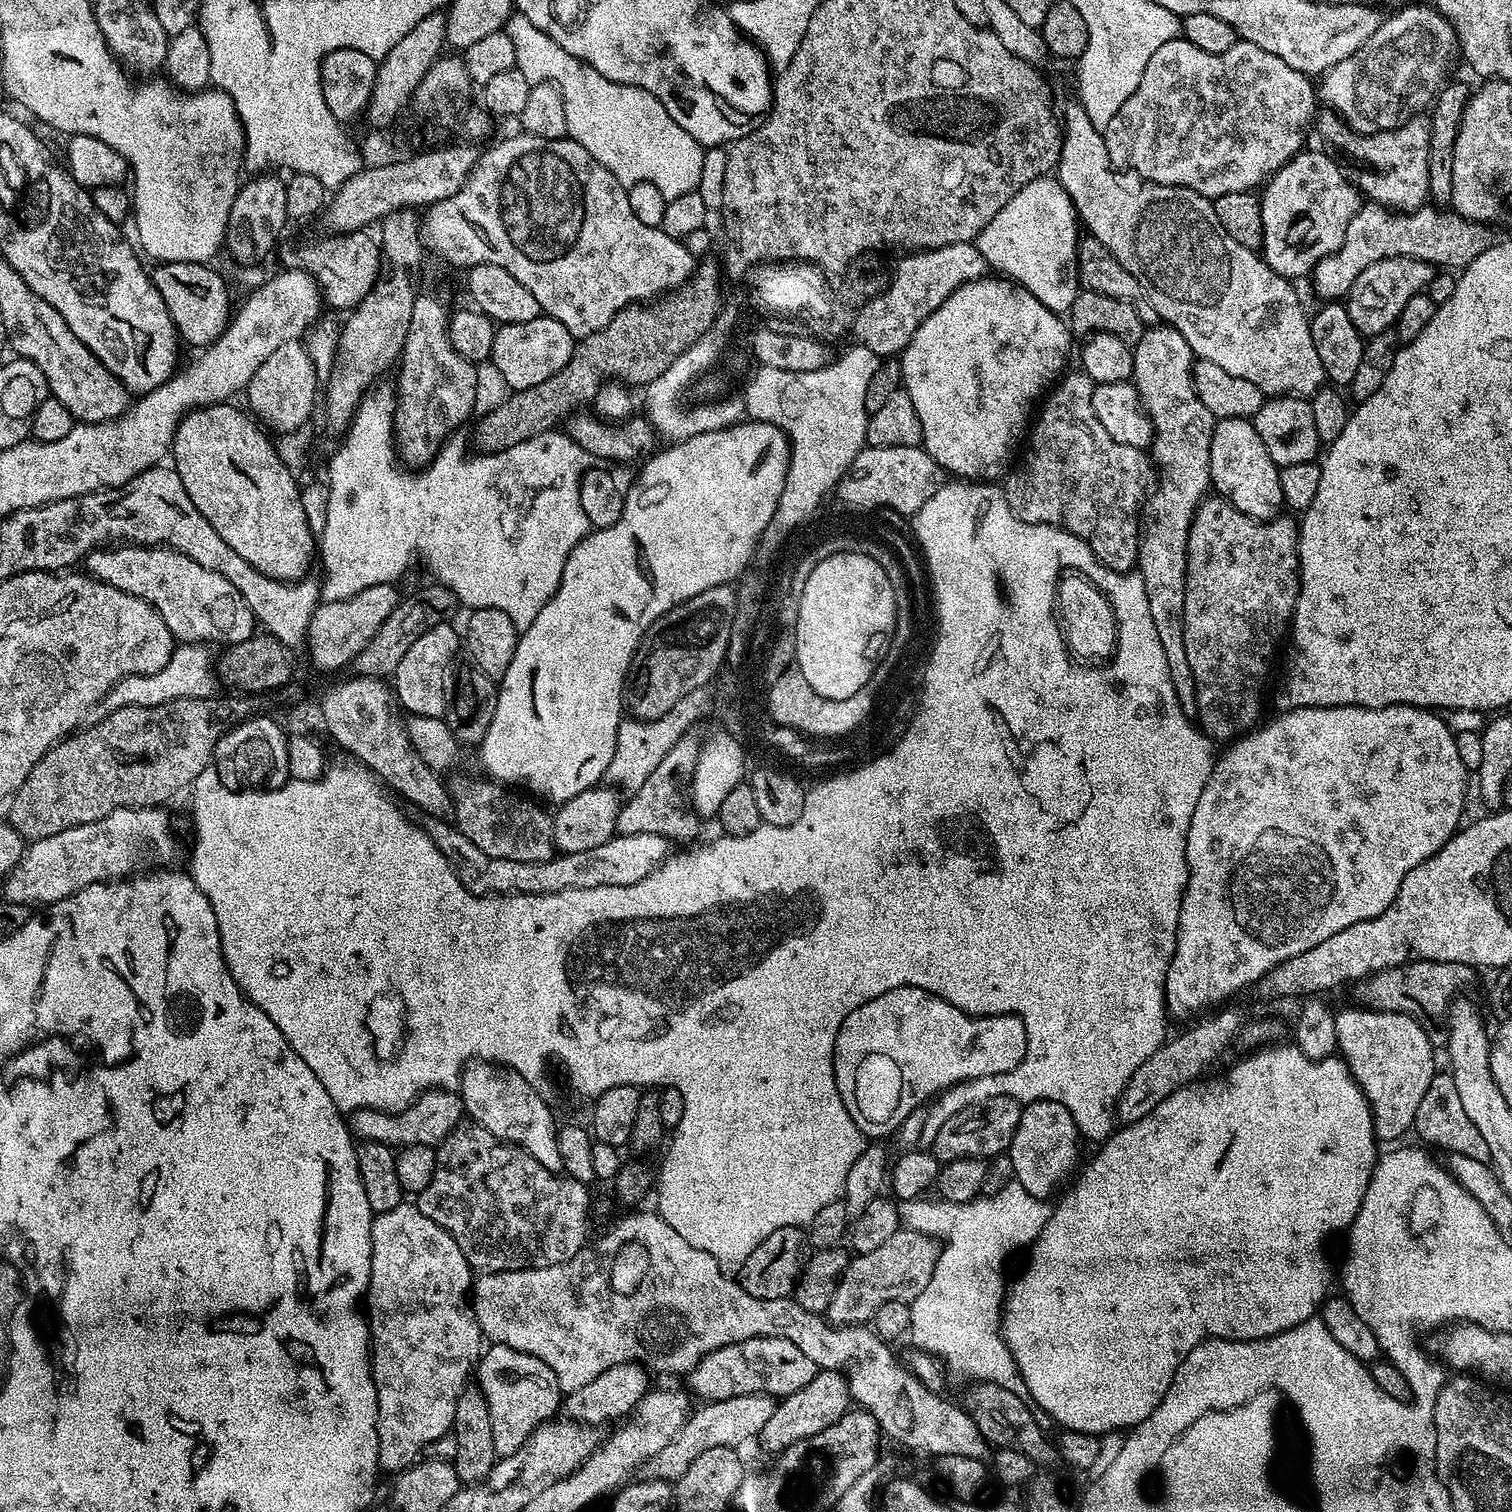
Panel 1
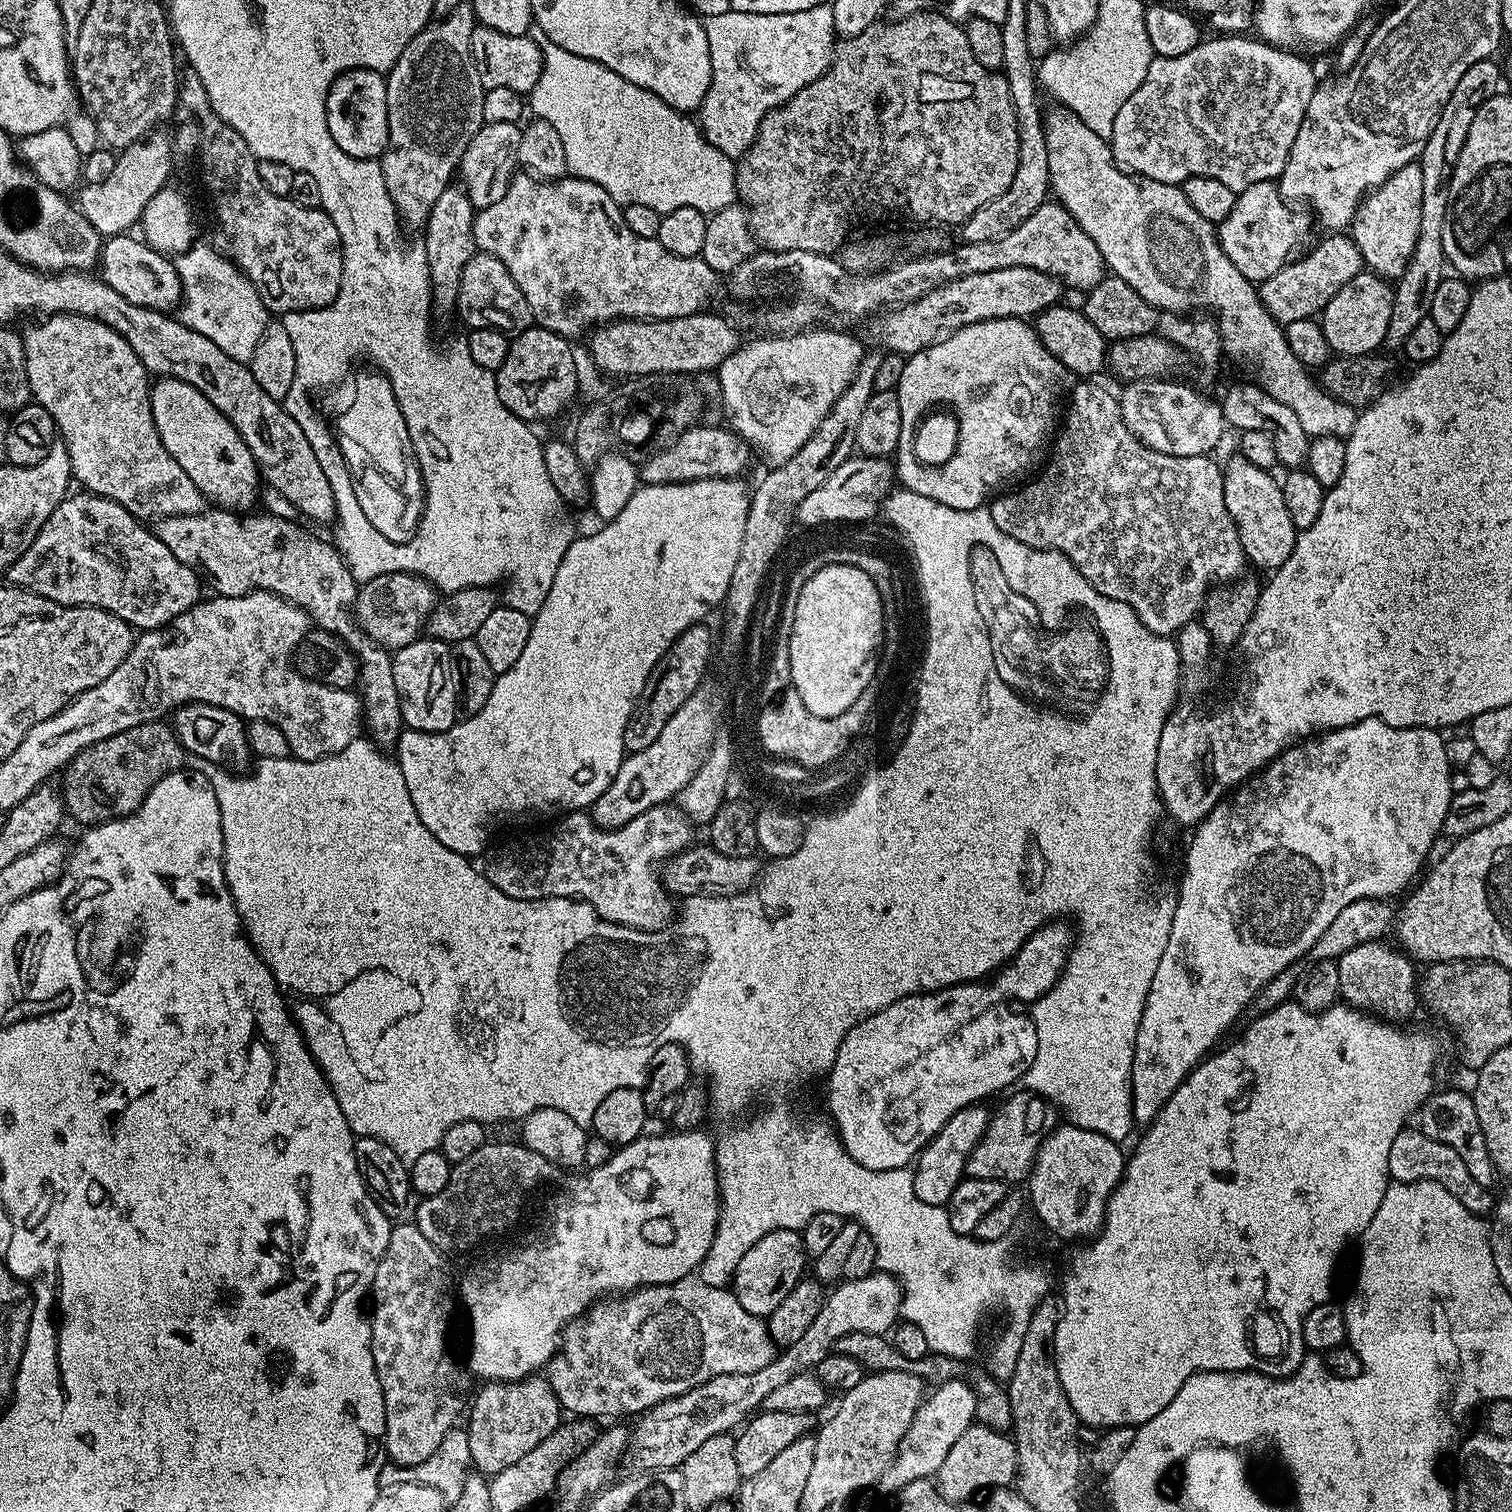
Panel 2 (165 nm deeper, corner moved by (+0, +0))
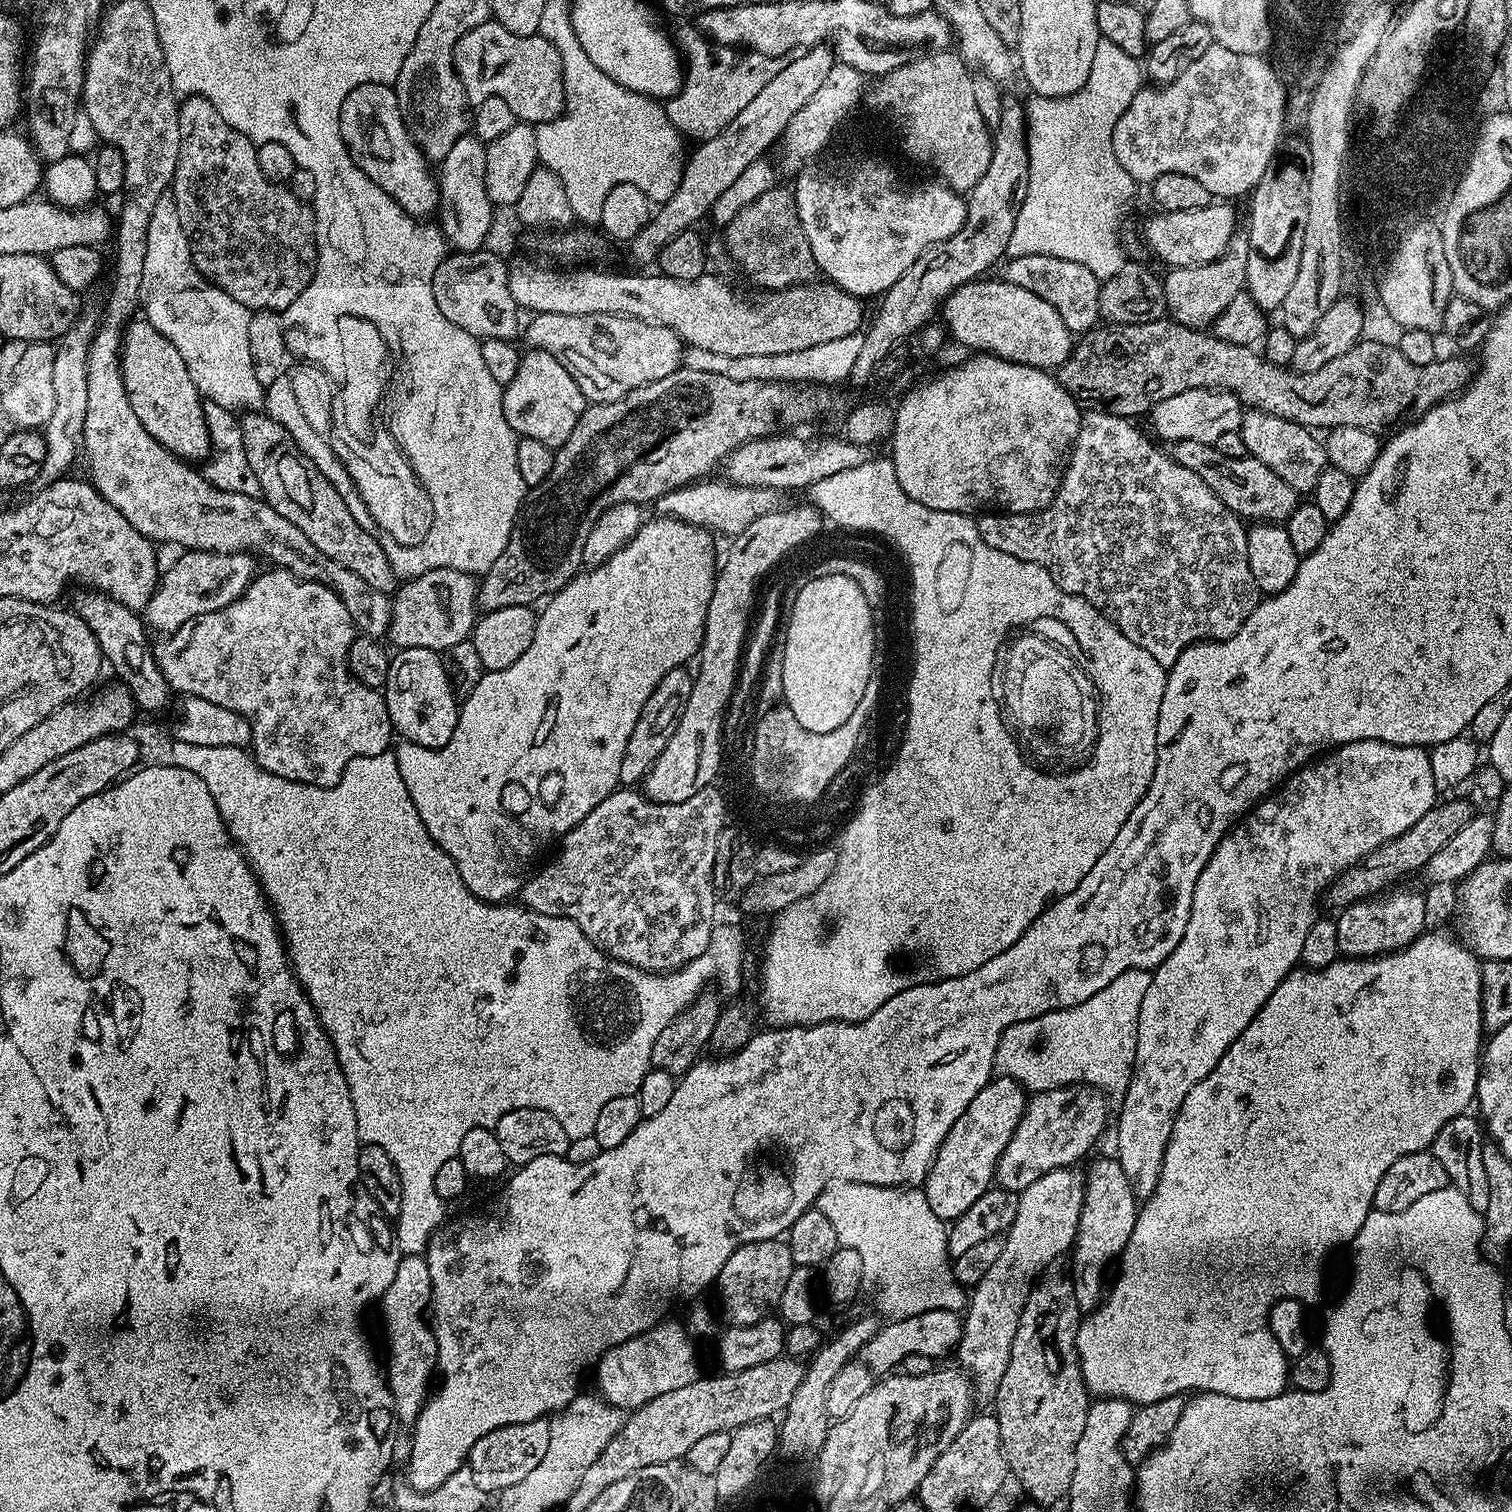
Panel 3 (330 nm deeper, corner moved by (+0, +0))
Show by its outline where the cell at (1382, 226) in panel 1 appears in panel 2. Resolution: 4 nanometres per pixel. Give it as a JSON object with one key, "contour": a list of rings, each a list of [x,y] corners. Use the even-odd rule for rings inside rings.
{"contour":[[[1328,234],[1328,237],[1313,250],[1309,256],[1301,260],[1293,259],[1278,274],[1266,278],[1258,288],[1260,300],[1266,310],[1282,326],[1299,320],[1310,320],[1319,317],[1325,306],[1365,267],[1360,251],[1351,235]]]}

